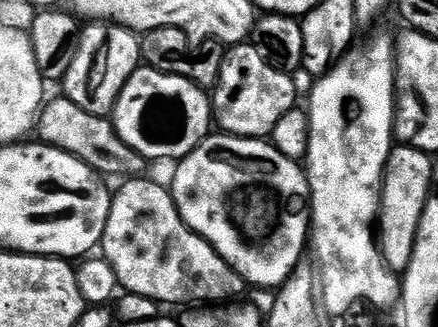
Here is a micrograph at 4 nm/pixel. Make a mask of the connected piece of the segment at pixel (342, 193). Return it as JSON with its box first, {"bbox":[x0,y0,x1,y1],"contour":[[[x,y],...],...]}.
{"bbox":[304,45,400,311],"contour":[[[393,45],[354,46],[317,81],[310,92],[310,149],[306,152],[304,171],[310,182],[310,214],[312,217],[312,252],[318,255],[320,300],[325,311],[341,311],[351,300],[365,297],[375,304],[390,300],[399,303],[400,280],[391,272],[376,243],[376,221],[380,211],[382,178],[390,160],[394,135],[394,58]]]}

